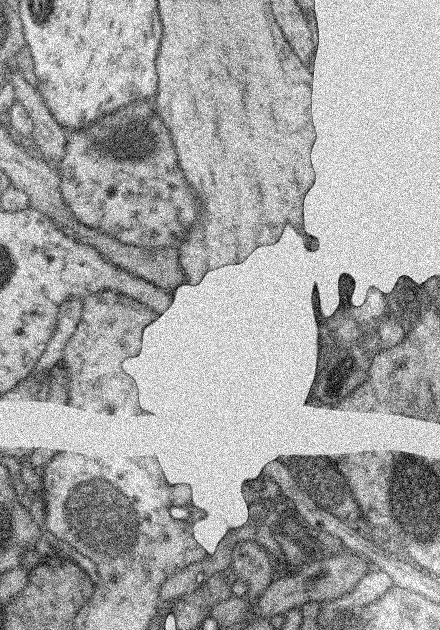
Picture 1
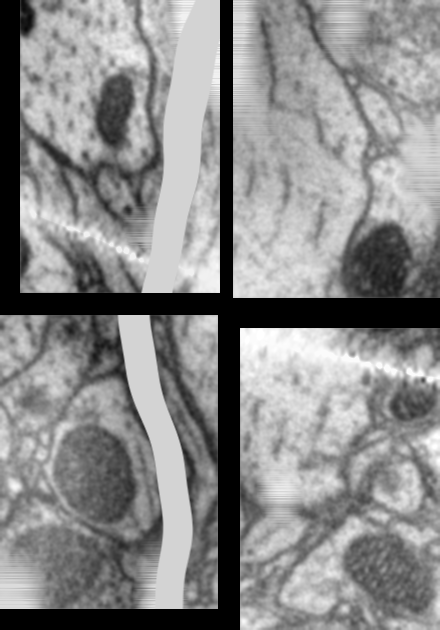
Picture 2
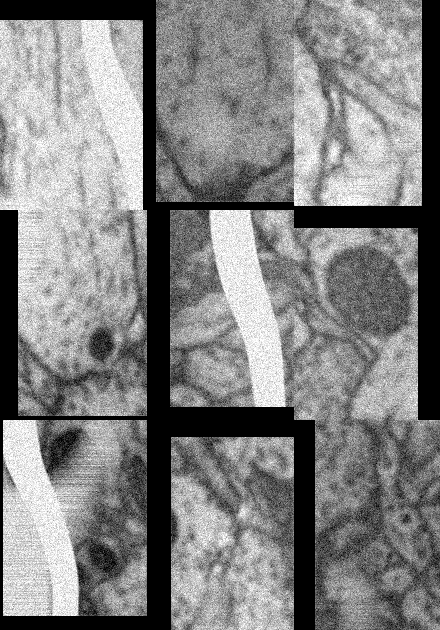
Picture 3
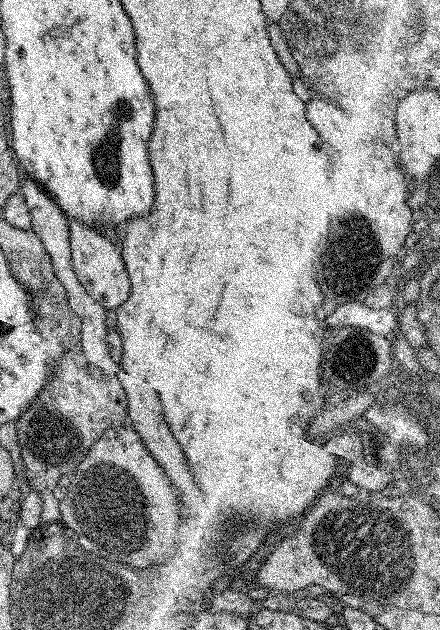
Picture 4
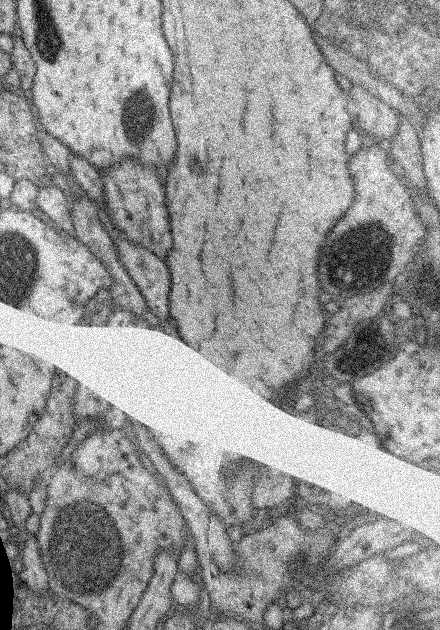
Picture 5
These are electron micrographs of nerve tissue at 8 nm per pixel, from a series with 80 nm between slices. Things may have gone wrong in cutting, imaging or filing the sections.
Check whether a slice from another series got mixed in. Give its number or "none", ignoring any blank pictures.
none

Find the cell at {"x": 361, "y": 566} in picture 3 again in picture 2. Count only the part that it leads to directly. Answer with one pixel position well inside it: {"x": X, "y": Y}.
{"x": 250, "y": 619}

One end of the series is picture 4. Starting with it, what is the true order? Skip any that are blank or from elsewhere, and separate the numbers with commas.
4, 2, 5, 3, 1

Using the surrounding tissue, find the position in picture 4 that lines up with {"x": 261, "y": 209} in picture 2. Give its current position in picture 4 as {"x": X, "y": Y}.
{"x": 219, "y": 232}

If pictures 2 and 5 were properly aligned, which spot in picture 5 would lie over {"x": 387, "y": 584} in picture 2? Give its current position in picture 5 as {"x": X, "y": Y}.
{"x": 320, "y": 585}

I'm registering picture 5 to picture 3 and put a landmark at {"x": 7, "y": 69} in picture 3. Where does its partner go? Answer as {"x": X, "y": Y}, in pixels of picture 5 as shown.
{"x": 188, "y": 44}

